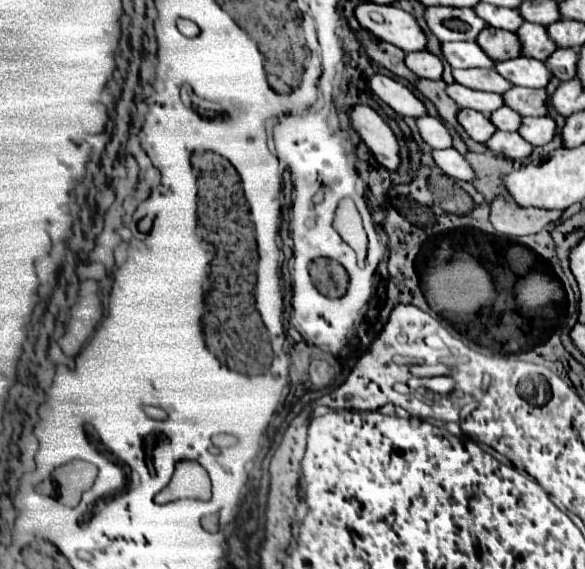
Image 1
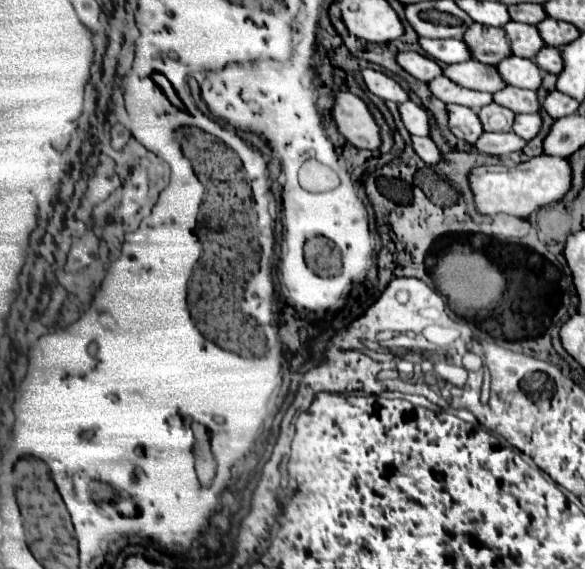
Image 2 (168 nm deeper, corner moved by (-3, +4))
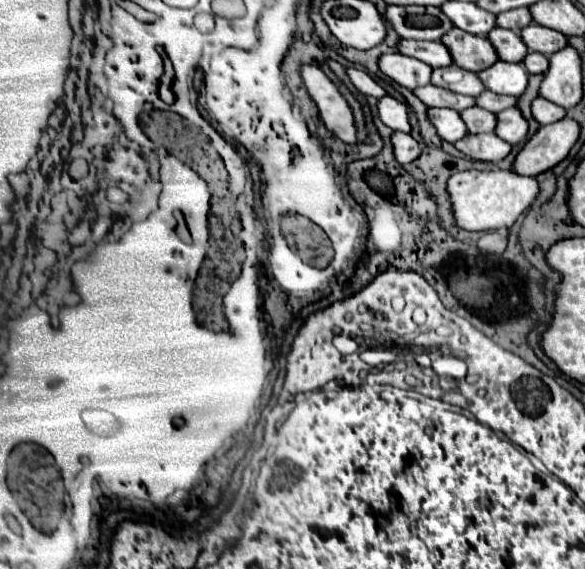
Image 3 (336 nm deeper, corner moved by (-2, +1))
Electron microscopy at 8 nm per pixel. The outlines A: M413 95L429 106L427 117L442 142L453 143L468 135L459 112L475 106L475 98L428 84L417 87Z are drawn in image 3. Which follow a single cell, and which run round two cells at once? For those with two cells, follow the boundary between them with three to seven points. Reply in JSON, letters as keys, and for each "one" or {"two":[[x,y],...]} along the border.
{"A":{"two":[[429,107],[443,106],[453,108],[458,112]]}}

